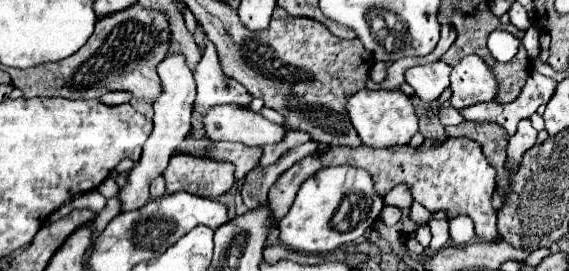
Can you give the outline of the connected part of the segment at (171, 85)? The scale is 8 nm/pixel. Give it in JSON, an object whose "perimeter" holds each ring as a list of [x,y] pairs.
{"perimeter":[[[181,52],[175,54],[167,54],[163,62],[159,62],[157,66],[157,74],[161,78],[163,84],[163,92],[161,96],[153,102],[155,108],[155,116],[153,116],[153,132],[147,138],[145,146],[143,146],[143,156],[141,160],[133,166],[133,170],[129,172],[127,184],[119,190],[119,200],[121,200],[121,212],[129,212],[129,210],[137,210],[141,208],[145,202],[149,202],[149,184],[163,174],[163,170],[169,164],[169,158],[173,156],[173,152],[177,150],[179,142],[189,134],[191,130],[191,110],[193,110],[193,102],[195,102],[195,80],[191,70],[185,64],[185,56]]]}

